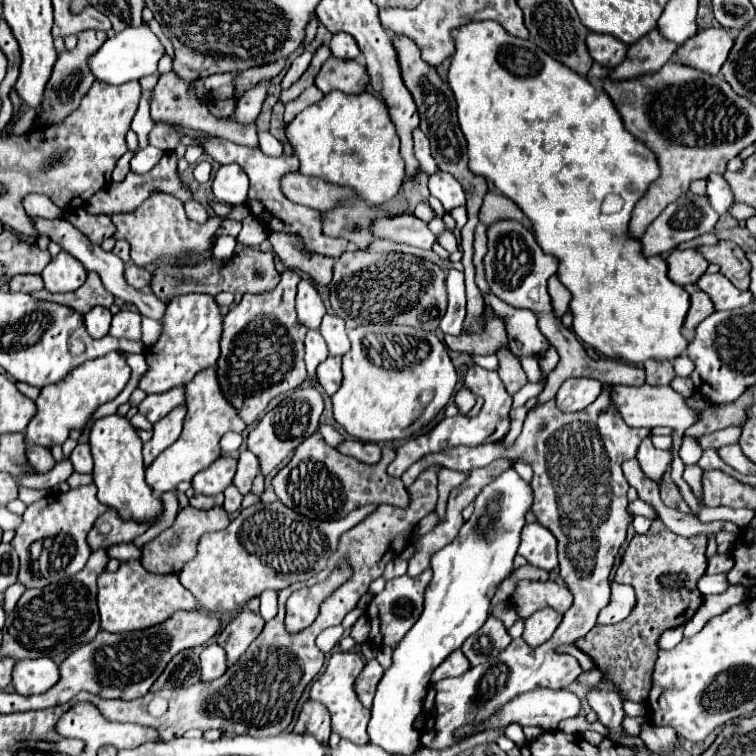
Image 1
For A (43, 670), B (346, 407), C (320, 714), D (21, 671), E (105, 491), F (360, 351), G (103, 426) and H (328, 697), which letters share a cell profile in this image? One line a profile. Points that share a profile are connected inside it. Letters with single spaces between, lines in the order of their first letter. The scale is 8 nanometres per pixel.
A D
B F
C
E G
H

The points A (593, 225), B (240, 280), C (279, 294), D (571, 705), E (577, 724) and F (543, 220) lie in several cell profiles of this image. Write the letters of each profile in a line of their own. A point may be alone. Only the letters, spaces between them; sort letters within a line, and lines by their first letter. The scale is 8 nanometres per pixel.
A F
B
C
D
E

